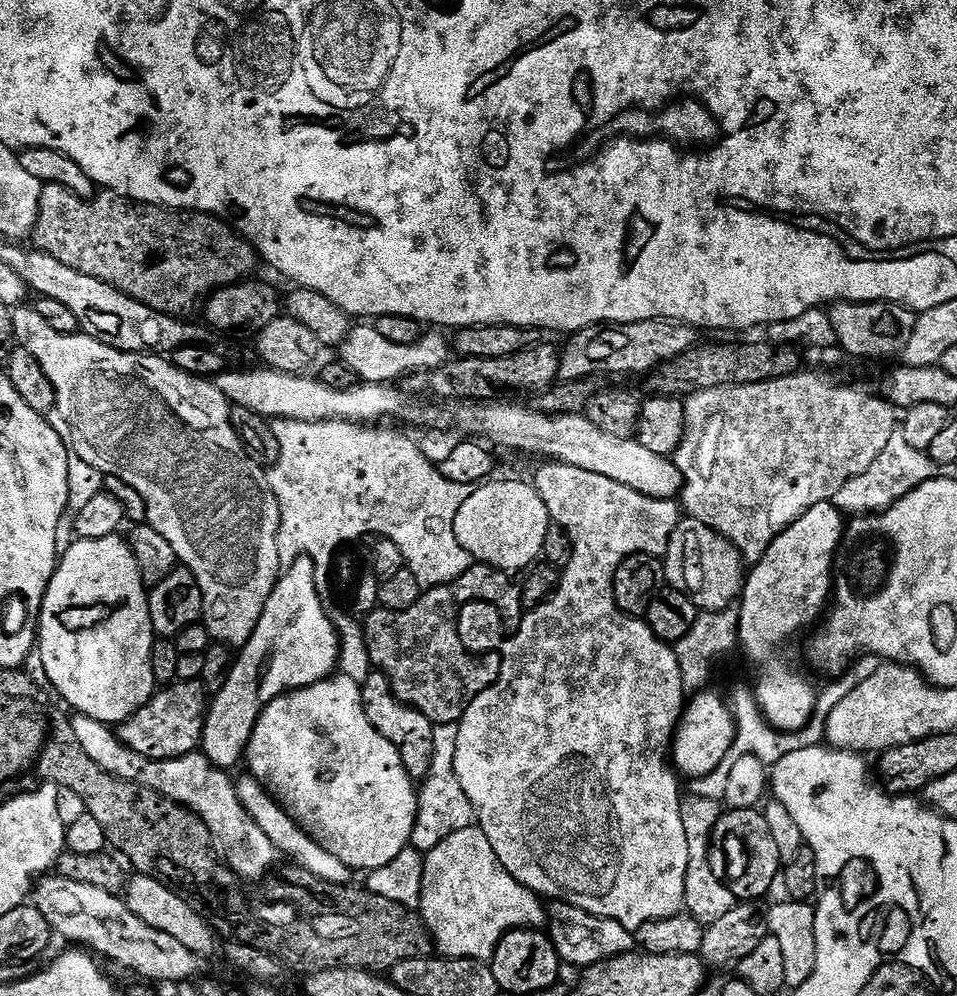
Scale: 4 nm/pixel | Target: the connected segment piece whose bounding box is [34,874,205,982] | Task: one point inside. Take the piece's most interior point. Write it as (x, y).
(101, 921)

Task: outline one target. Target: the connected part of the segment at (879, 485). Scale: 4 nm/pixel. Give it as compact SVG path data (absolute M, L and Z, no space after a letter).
M897 430L892 435L892 440L886 442L886 450L882 450L882 454L874 458L874 466L858 474L858 478L850 478L850 482L846 482L842 490L838 490L834 503L841 512L853 517L885 512L887 508L892 508L902 498L906 498L906 494L926 482L937 479L937 476L938 465L928 457L928 453L914 450L914 446L906 442L903 431Z

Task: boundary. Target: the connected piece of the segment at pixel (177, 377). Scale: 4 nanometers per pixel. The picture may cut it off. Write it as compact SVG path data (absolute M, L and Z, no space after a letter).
M20 306L13 311L14 318L14 340L19 347L30 350L34 358L38 358L38 364L46 370L46 376L56 387L56 408L59 409L66 422L70 422L70 434L72 439L70 447L82 454L85 462L90 462L97 470L105 476L122 478L126 486L134 486L138 494L148 507L147 523L152 525L170 546L174 546L174 554L177 561L183 567L189 568L198 578L198 586L204 592L204 615L202 623L210 630L213 641L227 644L229 646L243 646L246 641L256 632L258 618L262 618L262 610L274 590L277 580L282 575L282 561L278 550L278 534L280 533L280 518L282 510L278 506L278 498L268 481L268 472L265 465L257 460L244 446L240 439L240 433L236 431L230 419L230 405L225 396L216 389L211 379L191 376L182 370L178 370L171 359L160 354L145 354L143 352L123 352L96 340L92 336L86 336L80 332L74 334L58 334L46 323L46 318L38 314L34 306Z

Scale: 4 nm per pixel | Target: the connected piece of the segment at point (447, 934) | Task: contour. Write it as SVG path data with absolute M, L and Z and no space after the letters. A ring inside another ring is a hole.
M479 826L458 830L440 842L434 850L425 853L422 898L418 910L441 957L450 960L491 961L496 947L508 932L516 928L543 929L549 923L550 916L544 904L541 897L521 886L505 870L502 862L498 862L498 854L494 854L490 838L486 838Z

